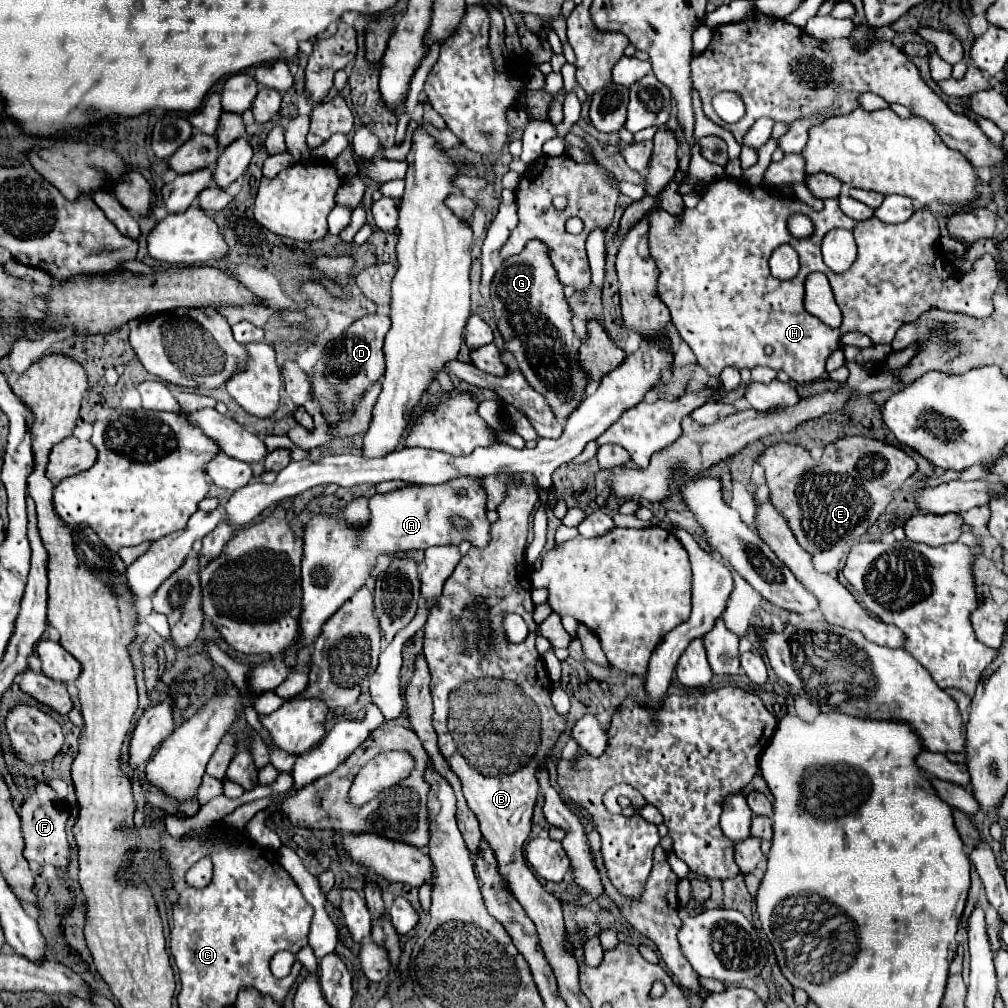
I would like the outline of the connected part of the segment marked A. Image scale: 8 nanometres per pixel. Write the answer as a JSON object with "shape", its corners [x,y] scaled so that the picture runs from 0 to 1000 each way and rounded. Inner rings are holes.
{"shape":[[[455,472],[438,482],[426,480],[406,480],[396,486],[384,490],[372,490],[366,494],[366,516],[360,522],[346,522],[340,512],[332,510],[311,510],[303,522],[301,538],[303,550],[299,558],[299,581],[301,581],[301,607],[299,607],[299,637],[283,647],[281,653],[289,655],[267,655],[259,657],[249,667],[249,685],[263,687],[273,685],[289,665],[291,651],[297,649],[299,643],[311,639],[311,635],[318,629],[318,623],[330,607],[336,605],[356,583],[364,579],[368,573],[374,554],[378,550],[392,552],[396,548],[422,546],[424,542],[455,542],[459,536],[467,538],[471,544],[485,542],[487,518],[483,516],[483,490],[479,484],[479,474]],[[451,484],[461,486],[461,492],[449,492]],[[447,512],[459,512],[467,518],[463,528],[451,528],[447,524]]]}

